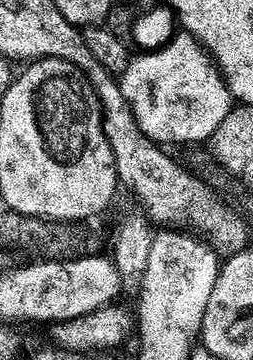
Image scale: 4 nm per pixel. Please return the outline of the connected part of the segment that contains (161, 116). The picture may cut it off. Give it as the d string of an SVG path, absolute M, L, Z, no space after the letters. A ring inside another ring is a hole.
M177 32L164 46L138 54L138 58L130 57L127 68L119 75L119 85L144 134L155 144L204 143L212 138L235 99L197 37Z

